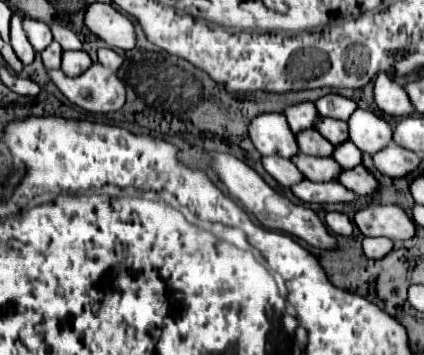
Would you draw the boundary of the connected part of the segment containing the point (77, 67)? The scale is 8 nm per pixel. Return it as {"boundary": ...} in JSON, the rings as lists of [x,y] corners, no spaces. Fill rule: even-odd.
{"boundary":[[[66,51],[62,55],[62,71],[66,71],[68,77],[82,75],[92,65],[86,51]]]}

